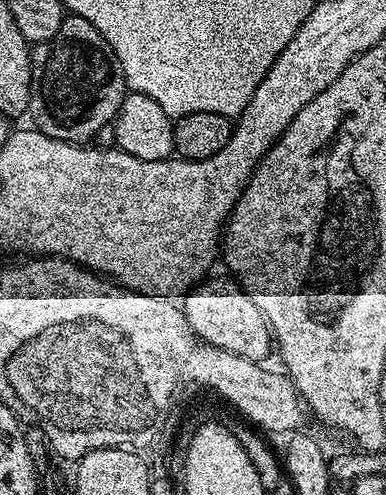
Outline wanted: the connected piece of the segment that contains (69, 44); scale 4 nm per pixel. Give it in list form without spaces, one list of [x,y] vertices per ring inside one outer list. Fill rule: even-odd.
[[[67,20],[51,36],[49,42],[40,43],[41,62],[39,58],[39,73],[33,84],[33,102],[31,115],[36,129],[43,131],[47,136],[58,138],[64,142],[78,144],[88,143],[96,139],[97,133],[116,119],[127,93],[123,68],[115,56],[115,52],[107,44],[107,40],[90,22]]]

